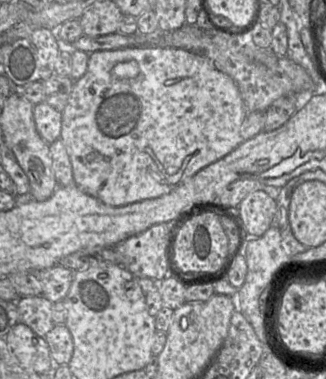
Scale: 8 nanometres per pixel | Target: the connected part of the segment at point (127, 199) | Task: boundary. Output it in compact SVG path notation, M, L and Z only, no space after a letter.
M130 46L115 50L89 53L88 67L83 76L74 81L68 102L62 113L60 140L67 148L75 185L88 195L112 207L126 206L166 195L185 180L208 165L224 158L243 141L241 126L247 114L236 83L219 71L204 55L182 48L165 46Z

